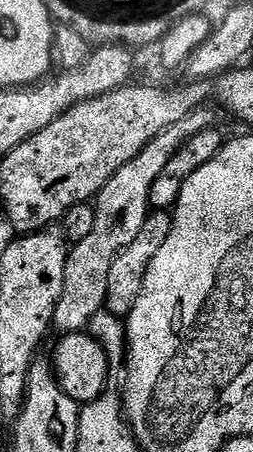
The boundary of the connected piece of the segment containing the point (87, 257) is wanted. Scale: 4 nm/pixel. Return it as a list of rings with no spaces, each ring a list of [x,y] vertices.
[[[201,107],[193,110],[178,123],[170,123],[166,131],[154,135],[130,163],[118,167],[114,175],[102,187],[102,191],[94,198],[96,218],[94,228],[86,239],[75,242],[69,248],[66,259],[66,279],[62,279],[62,295],[58,299],[58,307],[54,311],[54,325],[61,334],[79,333],[89,328],[92,316],[104,309],[106,299],[106,282],[110,275],[110,267],[114,259],[138,236],[142,231],[142,223],[146,223],[150,212],[150,187],[154,187],[154,179],[162,173],[166,163],[170,161],[186,143],[186,139],[194,139],[198,131],[206,131],[217,124],[216,113],[211,107]]]

